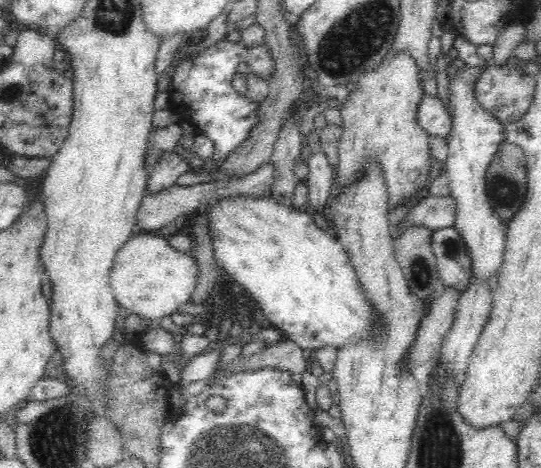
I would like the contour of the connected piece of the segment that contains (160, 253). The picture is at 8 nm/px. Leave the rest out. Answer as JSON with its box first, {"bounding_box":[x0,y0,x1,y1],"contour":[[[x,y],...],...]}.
{"bounding_box":[109,231,197,325],"contour":[[[137,231],[115,256],[109,285],[120,309],[158,325],[164,317],[181,311],[190,301],[197,281],[197,262],[189,252],[171,250],[167,238],[156,232]]]}

